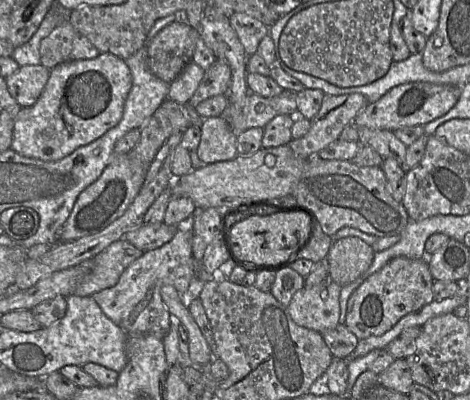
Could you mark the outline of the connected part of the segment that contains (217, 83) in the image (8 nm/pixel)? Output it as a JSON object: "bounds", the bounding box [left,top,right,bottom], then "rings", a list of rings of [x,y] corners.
{"bounds":[188,59,231,107],"rings":[[[216,59],[211,67],[205,71],[198,88],[188,101],[188,105],[196,107],[201,102],[218,95],[228,93],[231,83],[231,69],[220,59]]]}

